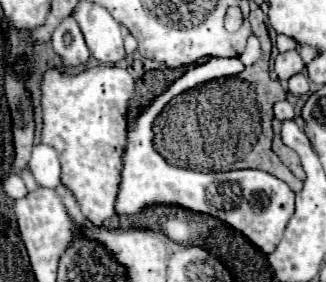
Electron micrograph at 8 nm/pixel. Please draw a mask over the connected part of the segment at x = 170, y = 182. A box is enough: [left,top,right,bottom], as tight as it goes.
[116,57,294,253]

